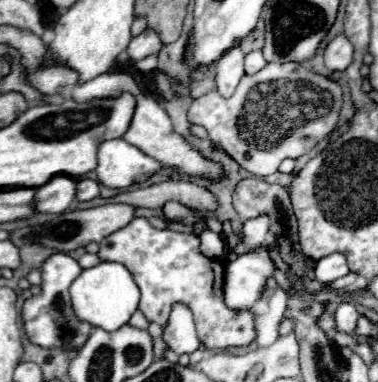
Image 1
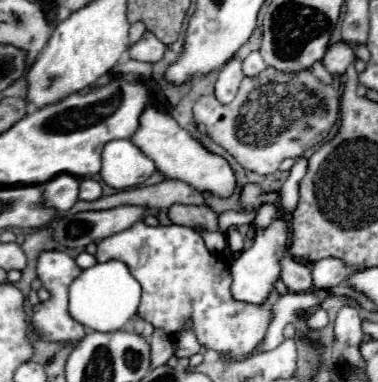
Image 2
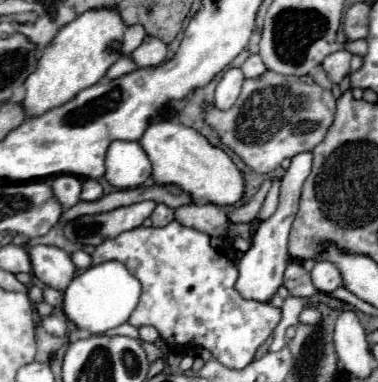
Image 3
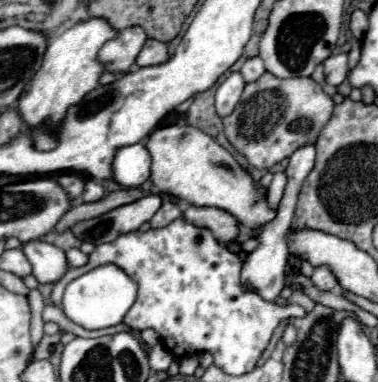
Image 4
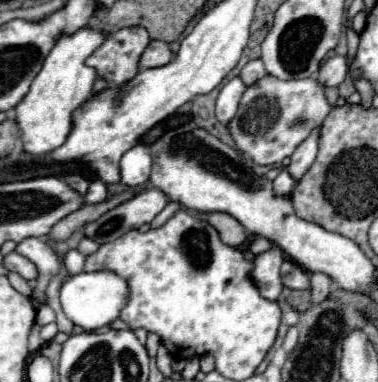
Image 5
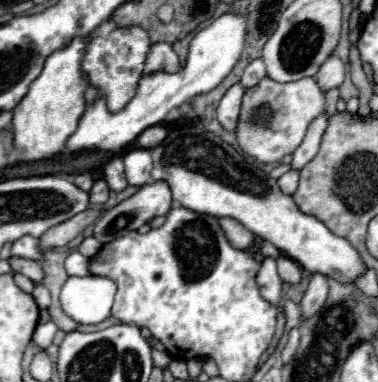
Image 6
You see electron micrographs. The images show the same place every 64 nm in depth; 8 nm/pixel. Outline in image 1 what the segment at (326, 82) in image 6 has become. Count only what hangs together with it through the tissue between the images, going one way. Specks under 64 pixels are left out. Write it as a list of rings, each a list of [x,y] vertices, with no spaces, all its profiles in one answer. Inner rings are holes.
[[[338,34],[324,50],[324,64],[328,72],[344,72],[352,62],[352,44],[346,36]]]

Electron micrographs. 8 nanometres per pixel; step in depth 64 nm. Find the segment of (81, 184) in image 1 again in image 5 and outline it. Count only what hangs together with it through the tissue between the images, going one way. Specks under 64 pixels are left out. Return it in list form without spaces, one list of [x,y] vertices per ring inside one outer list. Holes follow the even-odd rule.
[[[94,180],[84,196],[84,202],[86,204],[100,204],[108,198],[108,190],[106,190],[106,184],[102,180]]]

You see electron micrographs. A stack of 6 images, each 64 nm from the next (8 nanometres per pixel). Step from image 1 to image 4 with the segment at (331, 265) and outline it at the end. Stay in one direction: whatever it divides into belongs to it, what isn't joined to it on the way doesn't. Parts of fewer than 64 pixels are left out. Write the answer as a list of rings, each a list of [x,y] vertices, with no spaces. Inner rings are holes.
[[[316,268],[312,274],[312,282],[318,290],[332,290],[338,284],[338,280],[332,276],[332,272],[328,272],[328,268]]]

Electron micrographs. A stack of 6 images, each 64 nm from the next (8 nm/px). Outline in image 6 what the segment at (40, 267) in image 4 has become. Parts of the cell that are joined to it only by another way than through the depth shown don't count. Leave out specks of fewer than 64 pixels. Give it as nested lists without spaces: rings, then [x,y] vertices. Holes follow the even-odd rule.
[[[22,236],[16,242],[12,242],[12,256],[20,256],[20,258],[30,258],[30,260],[38,260],[40,258],[40,250],[38,250],[38,240],[32,236]],[[36,284],[34,291],[32,292],[32,297],[36,300],[39,307],[49,307],[51,303],[51,298],[48,290],[42,284]]]

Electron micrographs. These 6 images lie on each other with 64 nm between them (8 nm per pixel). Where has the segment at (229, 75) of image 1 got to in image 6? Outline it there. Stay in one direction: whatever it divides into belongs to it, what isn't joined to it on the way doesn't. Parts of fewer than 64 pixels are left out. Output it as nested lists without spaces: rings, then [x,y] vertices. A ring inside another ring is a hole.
[[[236,84],[220,100],[220,106],[218,106],[216,114],[218,114],[218,122],[224,126],[224,130],[230,130],[230,132],[236,130],[238,118],[240,118],[242,96],[244,96],[244,88],[240,84]]]

